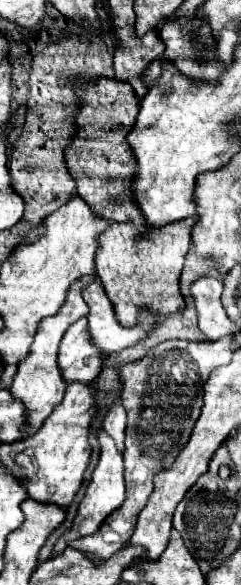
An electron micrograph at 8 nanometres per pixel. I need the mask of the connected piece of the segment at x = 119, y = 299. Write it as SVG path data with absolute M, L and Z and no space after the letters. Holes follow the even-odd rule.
M98 80L92 84L78 84L74 92L82 108L76 120L78 134L66 150L66 164L76 180L78 194L88 202L94 216L110 222L110 230L98 236L96 274L122 324L134 326L142 306L150 308L160 318L166 318L184 308L180 272L190 248L190 230L198 218L184 218L178 226L164 226L162 230L146 228L146 218L138 212L140 208L130 194L136 158L126 136L134 128L140 102L132 86L118 80ZM106 130L112 132L112 136L100 136L100 132Z

